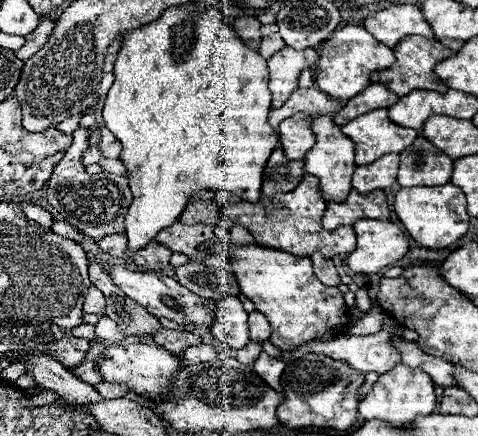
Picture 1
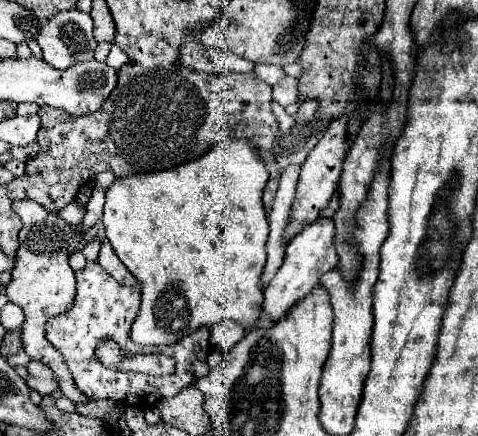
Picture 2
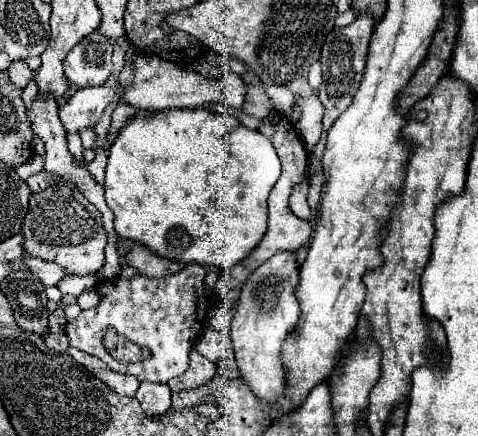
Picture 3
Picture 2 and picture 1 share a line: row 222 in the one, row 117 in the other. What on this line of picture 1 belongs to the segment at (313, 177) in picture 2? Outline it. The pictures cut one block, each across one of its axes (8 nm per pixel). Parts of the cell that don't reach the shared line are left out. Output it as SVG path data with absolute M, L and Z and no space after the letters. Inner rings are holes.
M294 114L280 124L280 148L288 160L300 160L314 146L314 134L310 130L310 114Z

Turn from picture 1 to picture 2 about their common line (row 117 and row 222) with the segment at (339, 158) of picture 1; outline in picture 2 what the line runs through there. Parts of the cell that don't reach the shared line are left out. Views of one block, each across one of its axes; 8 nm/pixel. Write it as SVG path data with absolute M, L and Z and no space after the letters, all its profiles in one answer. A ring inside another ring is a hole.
M320 218L318 222L304 226L304 230L292 238L292 242L286 248L284 264L278 268L276 276L272 278L268 288L264 290L262 312L272 322L278 322L296 304L296 300L304 298L312 290L312 286L320 280L322 274L326 274L328 270L334 270L338 266L338 254L336 254L336 248L334 248L334 236L336 236L334 222Z

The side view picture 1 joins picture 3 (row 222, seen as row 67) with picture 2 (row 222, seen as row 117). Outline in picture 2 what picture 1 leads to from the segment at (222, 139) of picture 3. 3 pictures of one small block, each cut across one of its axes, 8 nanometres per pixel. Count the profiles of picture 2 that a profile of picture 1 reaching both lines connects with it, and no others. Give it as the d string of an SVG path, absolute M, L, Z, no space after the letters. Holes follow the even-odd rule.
M244 138L218 142L216 146L212 146L212 150L208 150L208 154L202 154L200 158L196 158L192 162L184 162L180 166L174 166L174 168L168 168L162 172L152 172L152 174L132 174L128 178L116 178L112 182L112 186L106 190L106 206L104 206L102 222L106 228L106 238L112 244L116 256L142 284L142 304L140 304L140 310L138 310L136 322L132 324L132 334L130 334L130 338L136 344L142 344L142 346L172 344L172 342L180 340L184 334L190 334L190 330L196 330L200 326L210 328L216 322L226 320L226 318L236 320L242 326L252 326L256 322L256 318L260 316L260 304L262 304L260 274L266 264L264 244L268 240L268 220L266 220L266 210L262 204L262 194L264 194L266 184L268 184L266 162L260 156L260 150L256 150L256 146L252 146L252 142L248 142ZM176 318L182 320L182 324L178 324L180 326L178 330L174 330L174 326L172 326Z

